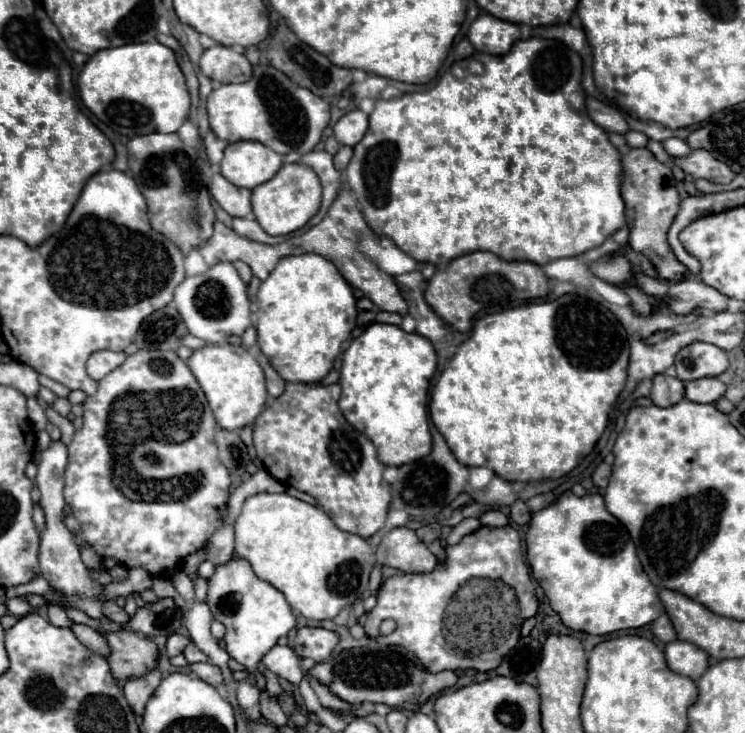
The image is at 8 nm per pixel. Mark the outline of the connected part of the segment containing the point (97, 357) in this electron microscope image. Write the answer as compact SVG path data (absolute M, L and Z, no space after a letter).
M96 351L88 363L86 363L86 371L92 379L100 381L104 375L108 375L110 371L114 371L118 365L122 365L126 359L126 355L120 351L120 353L114 353L114 351Z

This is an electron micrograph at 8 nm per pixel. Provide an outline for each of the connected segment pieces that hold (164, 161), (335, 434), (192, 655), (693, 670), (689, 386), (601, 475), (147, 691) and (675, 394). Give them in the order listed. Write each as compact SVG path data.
M150 133L128 141L128 175L146 197L152 229L174 241L186 255L212 235L214 209L202 183L202 159L176 133Z
M286 383L286 389L280 397L276 397L254 421L254 447L258 453L258 459L264 463L268 473L286 483L288 487L294 487L298 491L304 491L312 495L322 509L332 517L338 529L360 535L364 539L372 537L376 531L384 527L384 521L388 517L388 505L390 505L390 485L384 481L382 471L384 465L376 457L376 447L350 427L346 419L342 417L338 409L340 399L340 385L306 385L306 383Z
M190 643L186 649L184 649L184 657L186 657L186 661L188 663L198 663L198 661L206 661L206 655L194 645L194 643Z
M672 641L664 649L666 663L674 673L698 679L708 667L708 655L700 647L688 641Z
M704 377L686 383L686 399L694 403L714 403L726 391L726 385L716 377Z
M600 463L600 465L596 467L594 475L592 475L594 485L596 485L596 487L600 487L600 489L604 489L604 487L606 487L606 483L608 483L608 479L610 479L610 471L612 471L612 467L610 467L608 463Z
M150 669L142 677L130 677L124 683L124 697L130 703L130 707L134 709L134 713L138 713L138 715L144 713L144 705L150 699L150 695L154 693L154 689L158 687L160 679L162 679L160 671Z
M656 375L650 399L658 407L672 407L684 399L684 383L676 377Z

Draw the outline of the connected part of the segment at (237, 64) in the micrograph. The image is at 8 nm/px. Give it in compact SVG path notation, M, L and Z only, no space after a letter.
M214 45L204 51L200 71L218 83L244 83L252 75L252 65L246 55L234 51L232 47Z

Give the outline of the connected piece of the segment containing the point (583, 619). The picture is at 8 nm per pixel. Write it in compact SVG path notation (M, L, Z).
M560 495L548 507L532 513L526 533L526 557L540 581L550 607L574 631L608 635L618 629L642 627L662 613L656 587L636 557L626 527L606 511L602 495Z

